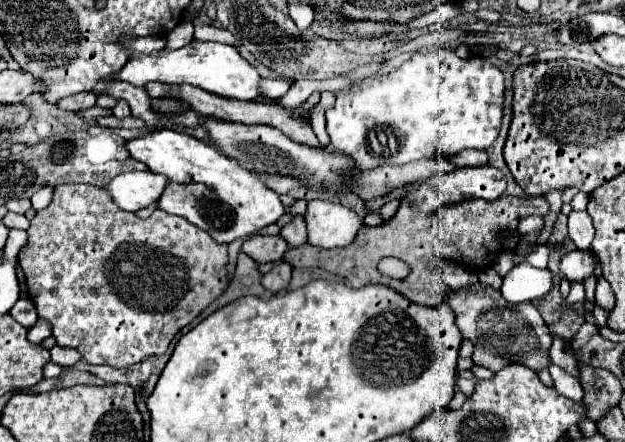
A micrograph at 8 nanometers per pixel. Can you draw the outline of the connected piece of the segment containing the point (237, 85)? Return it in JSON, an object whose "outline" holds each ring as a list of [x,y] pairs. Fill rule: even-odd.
{"outline":[[[192,40],[190,44],[186,44],[180,50],[172,50],[172,52],[152,52],[152,54],[138,54],[132,60],[128,60],[128,64],[112,74],[112,76],[104,76],[104,80],[98,80],[92,88],[94,94],[104,94],[104,88],[108,88],[108,84],[112,80],[120,80],[120,82],[130,82],[132,86],[146,86],[148,82],[186,82],[192,86],[198,86],[206,92],[212,92],[216,96],[224,96],[224,98],[232,98],[232,100],[256,100],[260,96],[260,74],[258,70],[240,56],[240,52],[234,46],[226,46],[226,44],[218,44],[218,42],[196,42]]]}

